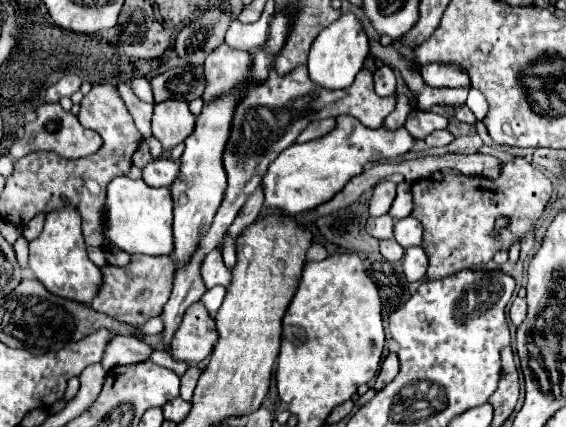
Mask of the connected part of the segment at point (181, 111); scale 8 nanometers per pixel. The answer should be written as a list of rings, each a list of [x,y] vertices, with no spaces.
[[[164,100],[154,104],[152,136],[162,142],[164,150],[184,142],[186,136],[194,130],[194,124],[196,116],[188,110],[186,100]]]

